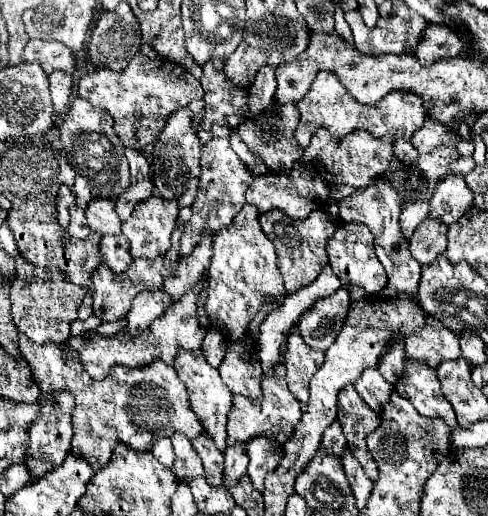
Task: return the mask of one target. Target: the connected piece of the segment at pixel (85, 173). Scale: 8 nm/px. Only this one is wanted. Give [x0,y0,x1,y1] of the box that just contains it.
[59,98,129,208]

